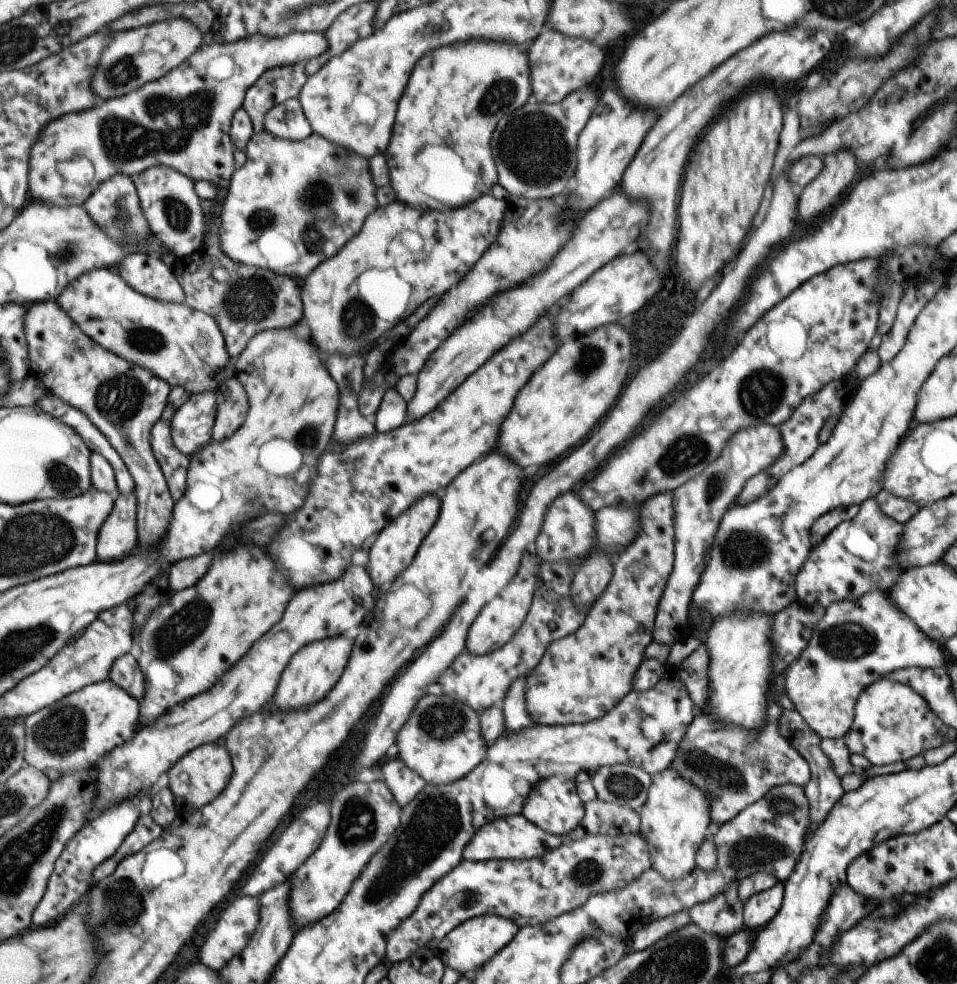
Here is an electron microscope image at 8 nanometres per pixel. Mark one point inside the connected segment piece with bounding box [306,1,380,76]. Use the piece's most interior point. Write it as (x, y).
(357, 23)

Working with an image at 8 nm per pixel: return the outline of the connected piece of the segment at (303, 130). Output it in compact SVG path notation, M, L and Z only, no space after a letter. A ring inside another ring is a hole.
M298 98L273 107L266 116L265 126L275 136L298 141L315 133Z

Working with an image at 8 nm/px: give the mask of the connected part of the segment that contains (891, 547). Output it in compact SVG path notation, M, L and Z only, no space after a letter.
M874 497L867 499L858 506L857 514L851 520L841 521L817 546L811 547L794 580L797 600L808 605L818 604L825 609L832 602L857 600L875 587L888 592L904 571L896 565L896 552L903 532L903 525L885 516Z

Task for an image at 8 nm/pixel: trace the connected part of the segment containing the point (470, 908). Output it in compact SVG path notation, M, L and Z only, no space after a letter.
M638 833L617 836L585 835L530 859L462 859L447 875L424 892L416 910L389 935L387 960L404 962L421 949L435 949L458 924L473 917L495 915L511 919L518 927L535 926L580 907L589 895L620 889L649 870L645 839Z

